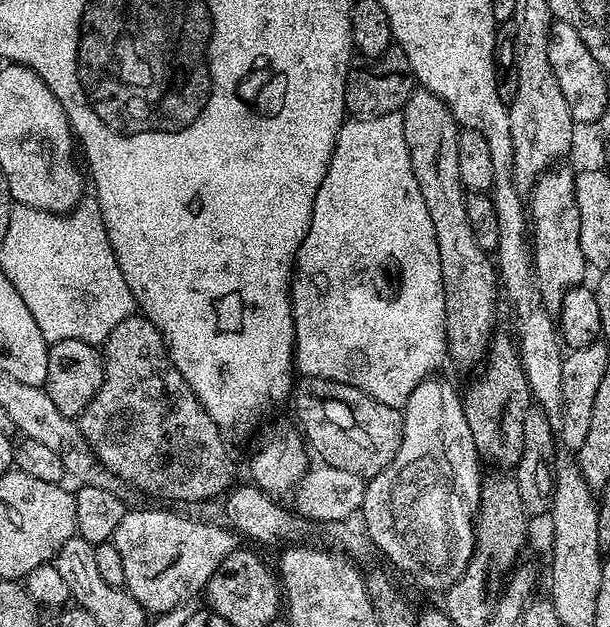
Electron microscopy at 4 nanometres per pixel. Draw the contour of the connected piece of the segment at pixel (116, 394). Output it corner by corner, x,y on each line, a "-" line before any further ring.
133,312
129,318
122,320
122,324
118,324
118,328
114,328
114,332
110,332
102,344
102,353
104,379
78,419
82,436
86,436
97,460
125,487
133,486
152,498
165,498
168,504
201,504
227,494
234,479
232,458
224,443
225,435
202,408
182,372
178,372
155,324
149,318

